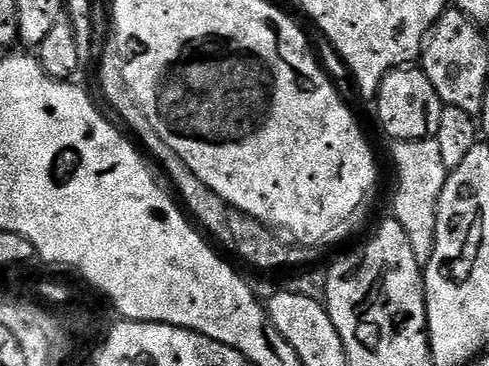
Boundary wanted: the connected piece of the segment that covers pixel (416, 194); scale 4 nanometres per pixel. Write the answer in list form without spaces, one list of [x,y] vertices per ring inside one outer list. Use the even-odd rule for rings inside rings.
[[[437,139],[400,140],[393,147],[394,164],[398,167],[398,189],[394,192],[392,216],[400,222],[400,226],[404,226],[412,254],[416,254],[419,266],[424,266],[432,258],[432,250],[436,246],[436,210],[448,169],[444,166],[444,158],[440,158]]]

